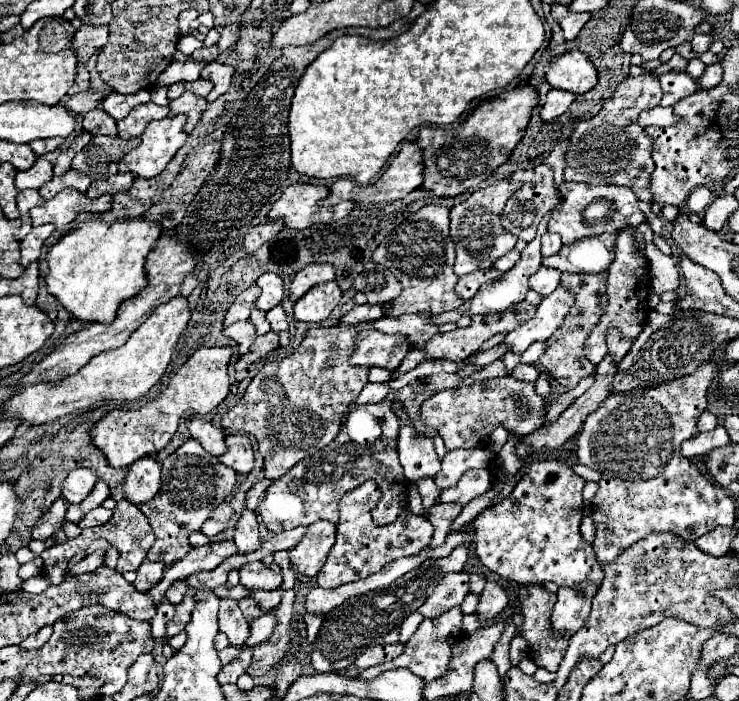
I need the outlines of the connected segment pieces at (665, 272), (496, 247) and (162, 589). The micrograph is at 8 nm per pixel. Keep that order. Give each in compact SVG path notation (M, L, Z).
M640 223L636 231L646 245L646 257L650 261L650 291L660 295L662 291L674 291L678 287L678 263L672 255L664 255L652 241L654 233L648 223Z
M508 179L496 181L490 187L474 191L466 201L462 201L450 209L450 237L456 243L454 273L458 277L464 277L464 275L468 275L472 271L480 271L480 269L490 269L496 259L500 259L510 249L514 249L514 243L518 239L502 229L500 215L502 215L506 201L518 191L520 185L522 183L512 183Z
M232 541L224 543L212 543L206 547L194 547L184 559L176 563L176 567L170 567L164 571L164 579L158 583L158 587L152 587L152 591L146 591L146 595L154 601L154 605L160 605L160 601L166 595L166 589L176 583L184 581L188 575L198 571L212 571L216 569L224 559L232 557L236 553L236 545Z

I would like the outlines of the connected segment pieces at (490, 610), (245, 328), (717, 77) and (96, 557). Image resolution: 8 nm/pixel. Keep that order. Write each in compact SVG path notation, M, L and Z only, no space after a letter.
M488 581L482 595L480 595L480 603L476 607L476 613L480 615L482 621L488 621L494 615L498 615L506 605L508 605L506 589L498 581Z
M236 321L234 325L226 327L222 333L224 333L226 337L230 337L230 339L236 341L240 355L248 353L250 345L252 345L254 339L256 339L256 327L254 327L250 321Z
M714 63L714 65L708 65L704 75L700 77L700 87L702 89L710 89L710 87L716 87L718 83L722 81L722 65L720 63Z
M94 551L94 553L90 553L88 557L84 557L82 561L78 561L78 563L70 569L70 573L72 573L72 575L92 573L92 571L96 571L102 563L104 563L104 551Z

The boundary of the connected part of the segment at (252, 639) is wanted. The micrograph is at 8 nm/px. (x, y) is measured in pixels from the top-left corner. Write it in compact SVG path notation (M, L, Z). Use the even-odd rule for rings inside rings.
M270 609L250 625L250 637L246 639L246 647L254 647L254 645L270 639L274 627L276 627L276 609Z

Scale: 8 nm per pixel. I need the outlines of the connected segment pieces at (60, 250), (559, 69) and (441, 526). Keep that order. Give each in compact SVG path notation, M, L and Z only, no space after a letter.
M144 217L120 219L120 223L104 223L100 219L80 221L72 233L64 235L48 251L48 293L56 295L78 321L110 323L120 303L148 285L144 263L160 235L160 223Z
M570 51L552 61L552 67L546 71L546 81L554 89L588 93L597 84L598 73L584 53Z
M436 503L430 513L428 513L428 521L434 527L434 535L432 535L432 543L428 547L440 547L444 543L444 539L450 535L450 527L454 523L454 519L460 515L462 507L458 505L444 505L444 503Z

